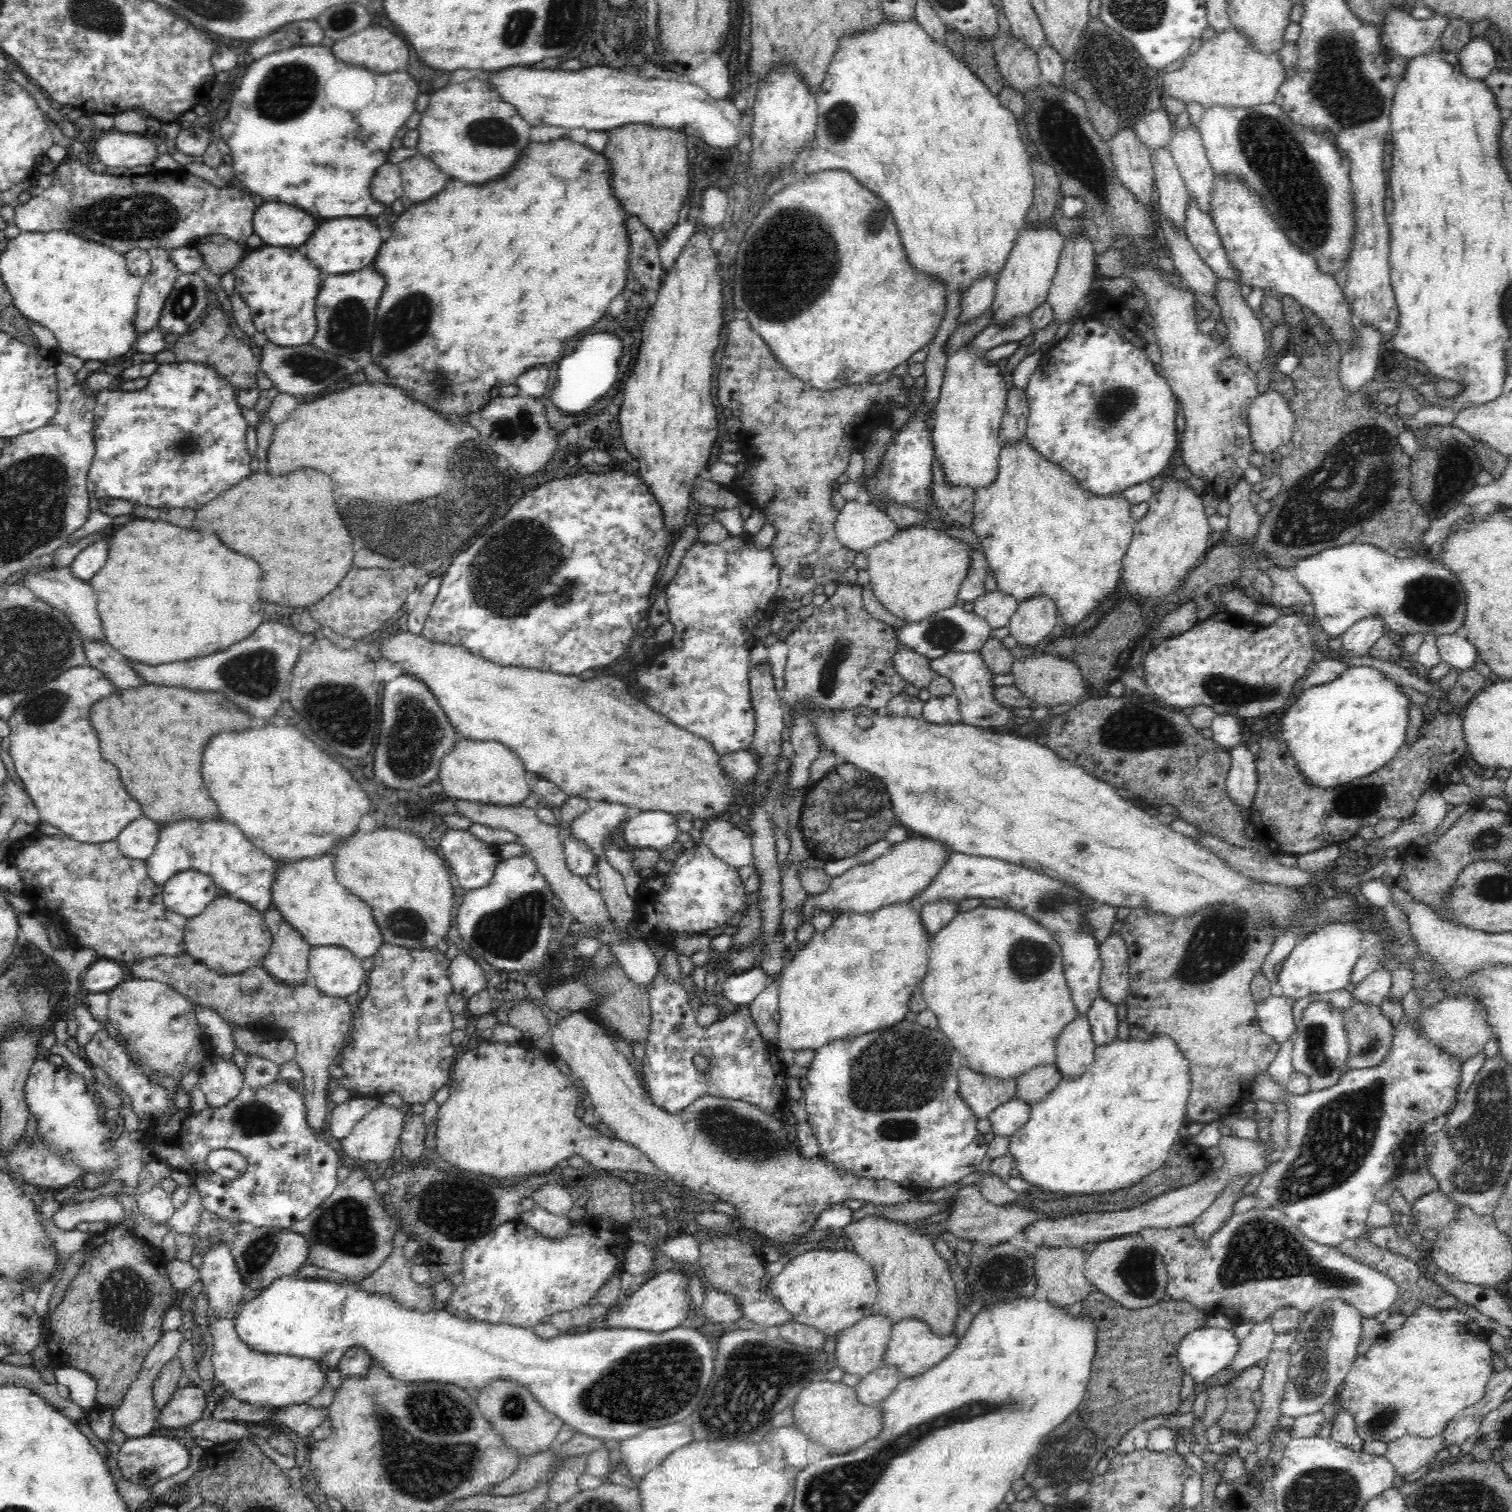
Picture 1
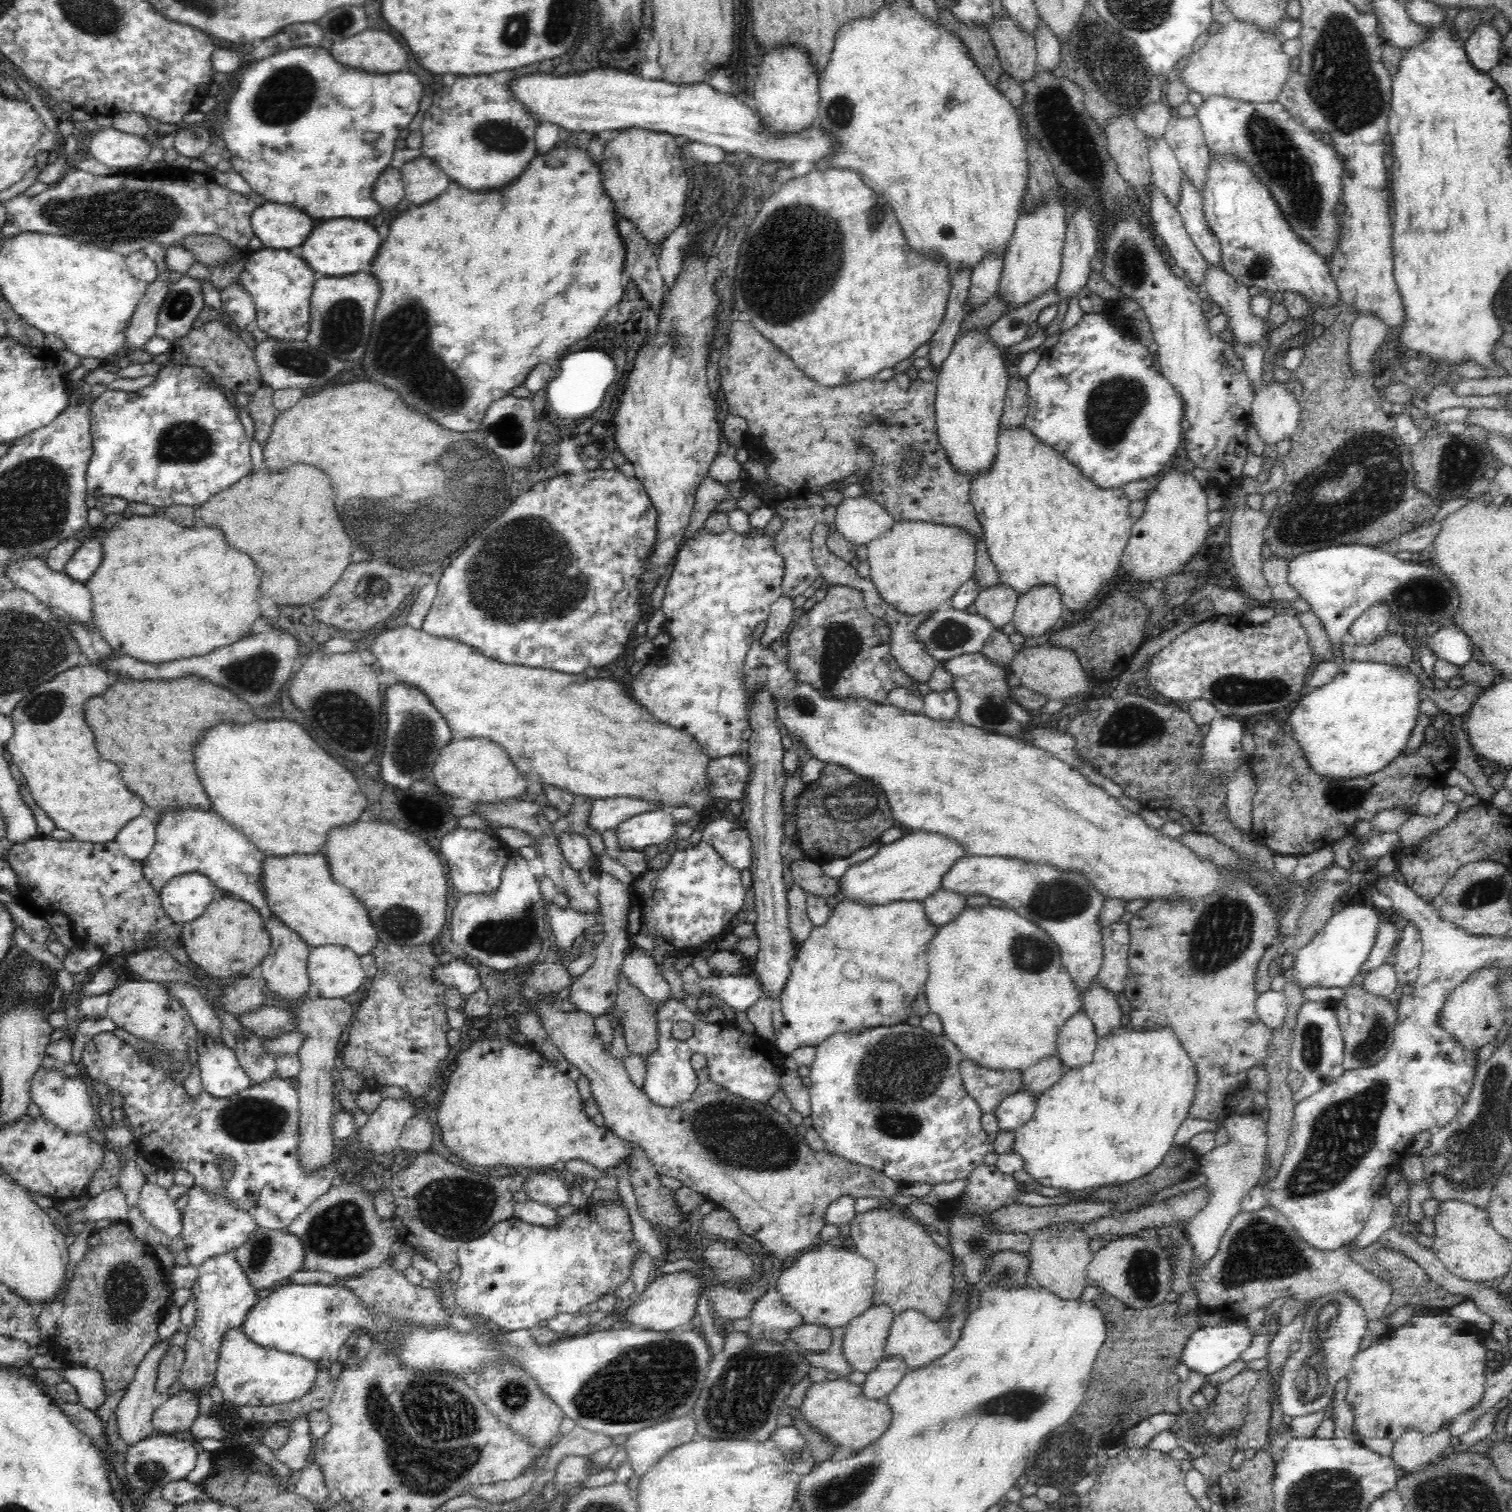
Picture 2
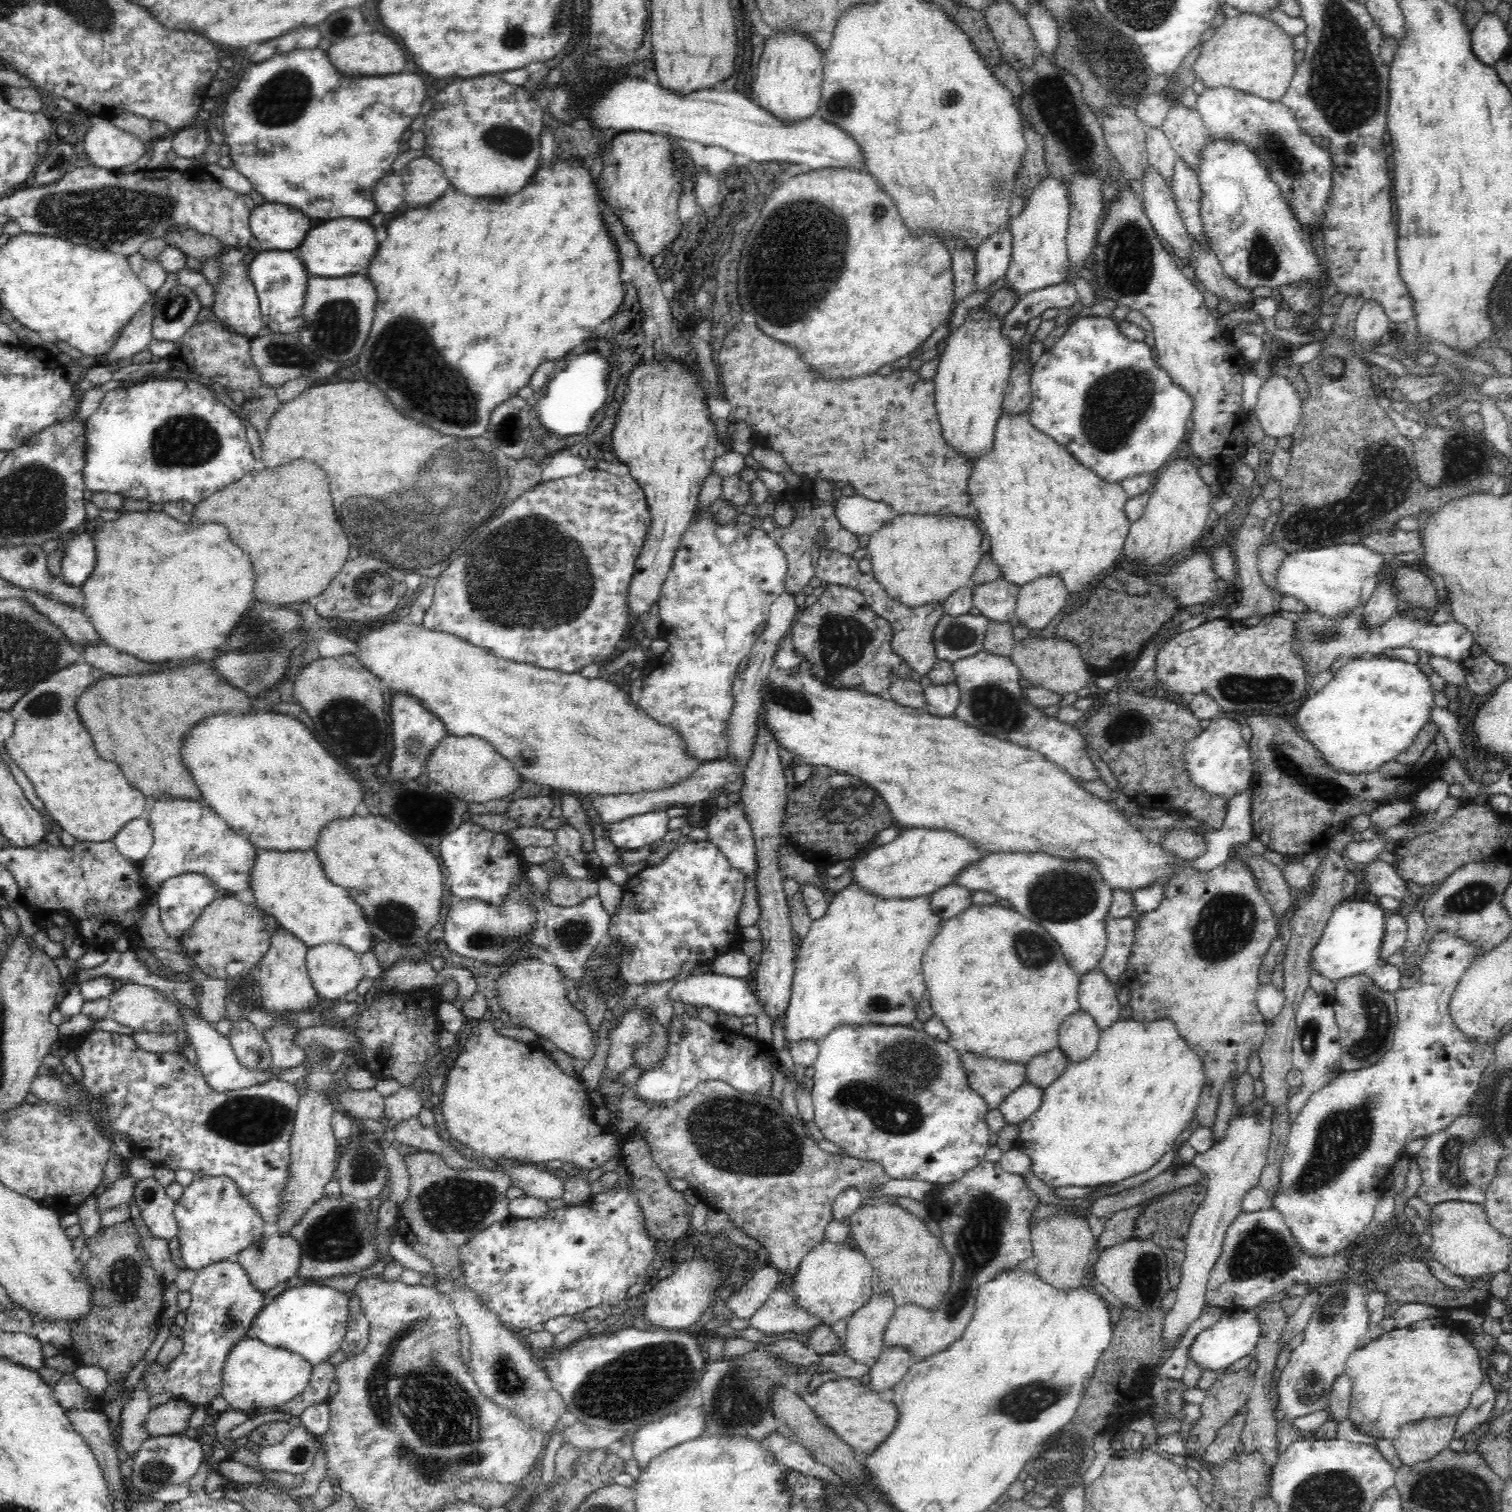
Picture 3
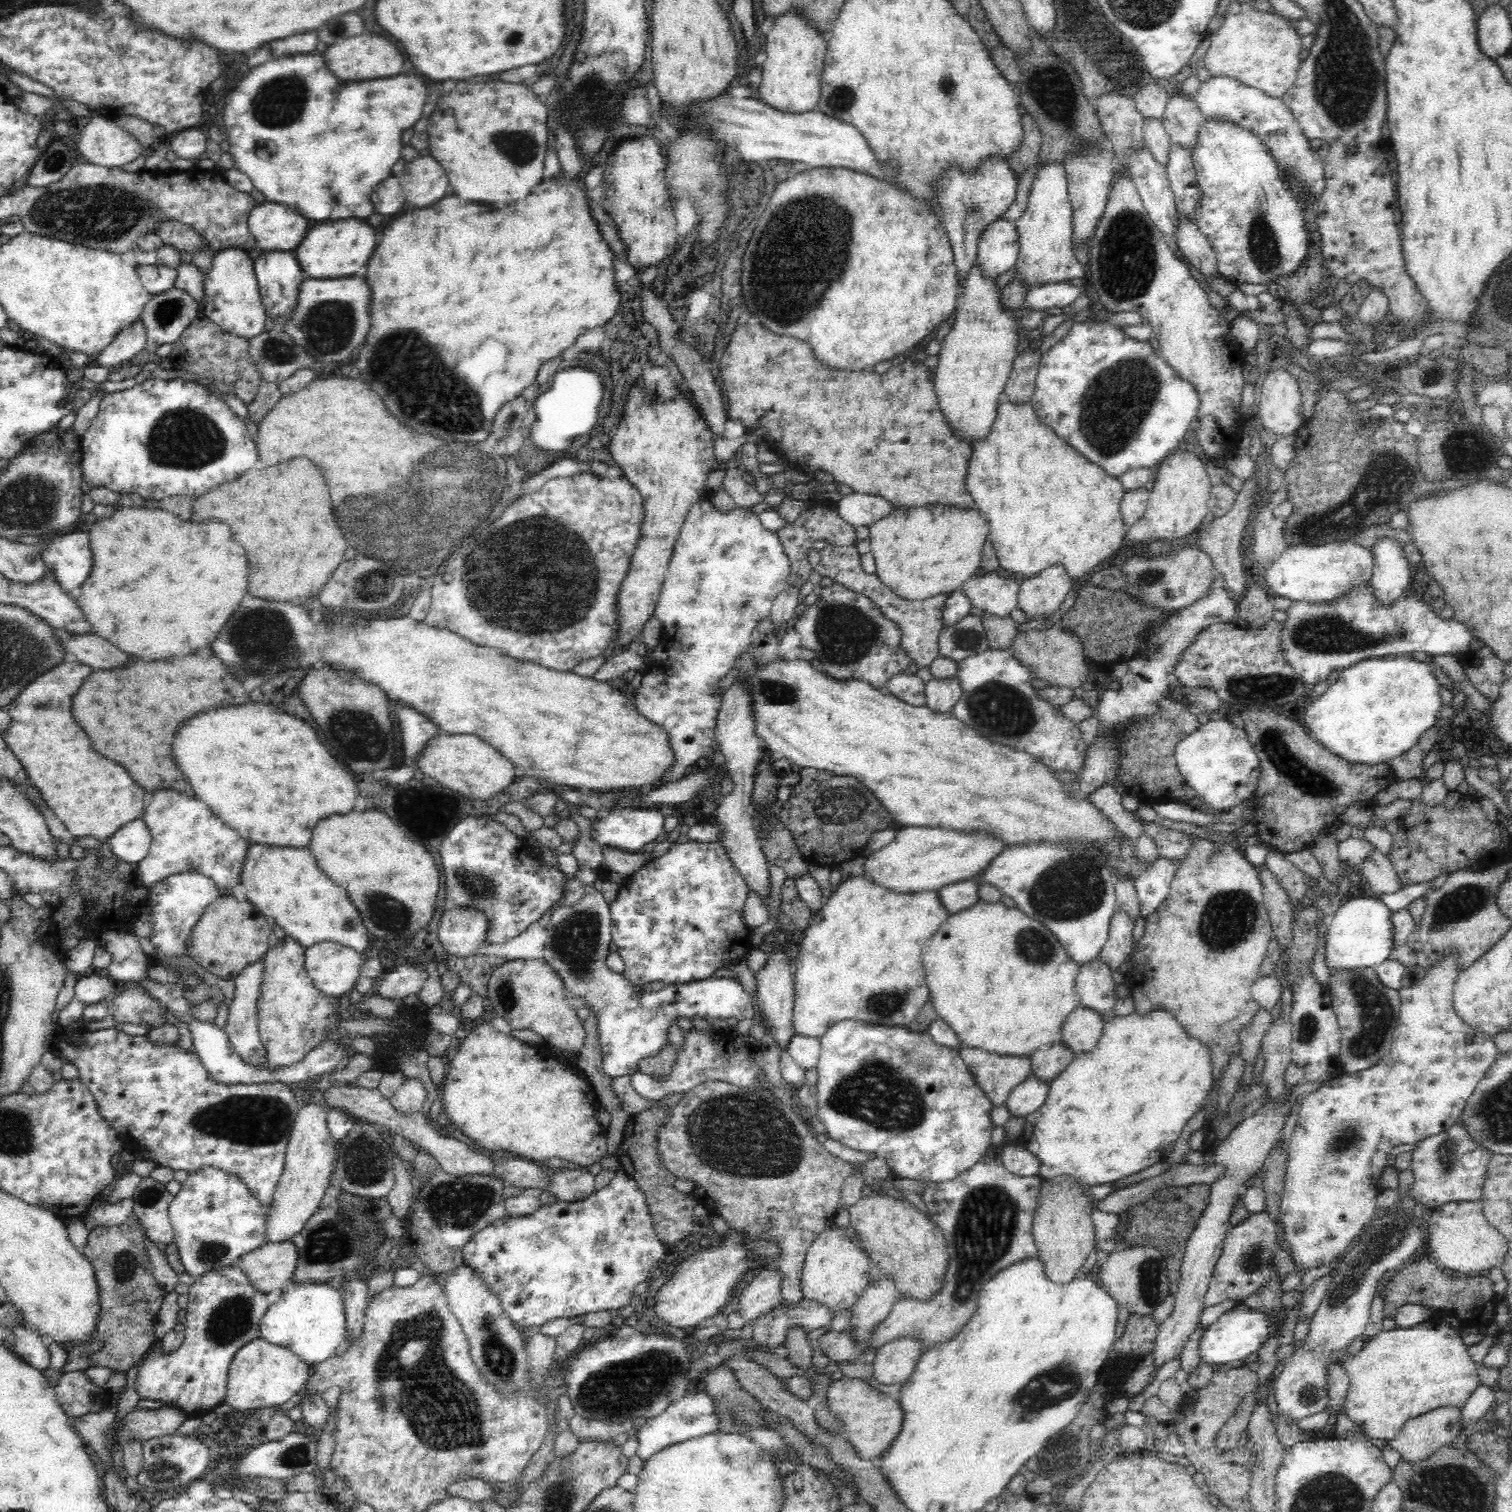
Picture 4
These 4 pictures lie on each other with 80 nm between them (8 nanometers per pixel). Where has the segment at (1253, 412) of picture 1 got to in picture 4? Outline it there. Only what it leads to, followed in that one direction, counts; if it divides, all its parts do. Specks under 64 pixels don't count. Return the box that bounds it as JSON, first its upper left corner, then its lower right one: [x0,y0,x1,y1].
[1256,368,1305,437]

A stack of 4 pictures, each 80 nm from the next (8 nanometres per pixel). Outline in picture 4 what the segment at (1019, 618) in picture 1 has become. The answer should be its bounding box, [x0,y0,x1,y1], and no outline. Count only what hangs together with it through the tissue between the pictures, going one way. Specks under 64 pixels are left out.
[1017,564,1071,621]

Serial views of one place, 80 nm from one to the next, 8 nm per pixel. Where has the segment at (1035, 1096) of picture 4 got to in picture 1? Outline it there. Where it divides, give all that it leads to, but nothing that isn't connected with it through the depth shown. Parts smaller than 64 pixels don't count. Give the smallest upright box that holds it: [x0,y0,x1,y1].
[987,1098,1030,1137]

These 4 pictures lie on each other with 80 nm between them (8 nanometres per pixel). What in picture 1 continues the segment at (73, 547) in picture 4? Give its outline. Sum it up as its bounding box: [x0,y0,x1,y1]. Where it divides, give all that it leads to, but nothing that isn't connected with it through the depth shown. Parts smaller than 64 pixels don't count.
[70,539,108,582]

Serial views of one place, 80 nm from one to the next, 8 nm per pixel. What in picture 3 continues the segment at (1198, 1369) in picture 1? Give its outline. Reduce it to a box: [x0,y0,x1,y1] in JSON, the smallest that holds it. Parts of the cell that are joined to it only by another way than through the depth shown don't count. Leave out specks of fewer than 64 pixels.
[1187,1309,1260,1372]

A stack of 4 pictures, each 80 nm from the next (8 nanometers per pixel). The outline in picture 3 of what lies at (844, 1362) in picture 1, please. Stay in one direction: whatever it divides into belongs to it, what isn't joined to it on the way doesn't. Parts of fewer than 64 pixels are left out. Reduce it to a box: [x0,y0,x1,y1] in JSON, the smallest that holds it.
[842,1293,896,1369]

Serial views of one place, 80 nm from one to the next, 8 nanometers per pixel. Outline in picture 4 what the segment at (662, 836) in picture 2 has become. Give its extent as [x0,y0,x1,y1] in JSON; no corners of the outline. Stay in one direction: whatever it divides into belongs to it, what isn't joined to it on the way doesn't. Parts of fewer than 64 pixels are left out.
[590,810,665,852]

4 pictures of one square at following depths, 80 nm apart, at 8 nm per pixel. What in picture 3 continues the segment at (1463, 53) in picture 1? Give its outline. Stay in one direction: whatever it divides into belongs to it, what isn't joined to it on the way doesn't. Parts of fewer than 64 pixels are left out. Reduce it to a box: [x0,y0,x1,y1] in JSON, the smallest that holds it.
[1470,14,1508,67]

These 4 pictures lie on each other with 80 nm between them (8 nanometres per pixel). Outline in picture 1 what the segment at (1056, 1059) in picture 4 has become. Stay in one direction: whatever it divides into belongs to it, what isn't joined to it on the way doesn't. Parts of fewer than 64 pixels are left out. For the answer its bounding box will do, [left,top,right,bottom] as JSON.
[1015,1063,1062,1108]

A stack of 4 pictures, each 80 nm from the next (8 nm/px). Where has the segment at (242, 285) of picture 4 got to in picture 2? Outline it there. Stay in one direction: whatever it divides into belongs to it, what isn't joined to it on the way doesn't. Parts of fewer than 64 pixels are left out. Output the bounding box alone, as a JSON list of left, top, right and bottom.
[219,285,256,333]

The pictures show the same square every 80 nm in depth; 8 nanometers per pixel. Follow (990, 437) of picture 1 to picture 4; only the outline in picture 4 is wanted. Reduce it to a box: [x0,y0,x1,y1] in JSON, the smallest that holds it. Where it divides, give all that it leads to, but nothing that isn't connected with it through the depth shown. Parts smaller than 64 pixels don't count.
[933,265,1020,446]

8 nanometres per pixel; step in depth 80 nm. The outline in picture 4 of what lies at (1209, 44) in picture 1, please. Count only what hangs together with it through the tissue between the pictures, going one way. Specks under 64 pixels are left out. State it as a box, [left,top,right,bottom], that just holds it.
[1200,9,1300,99]

